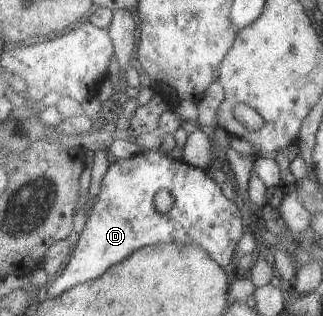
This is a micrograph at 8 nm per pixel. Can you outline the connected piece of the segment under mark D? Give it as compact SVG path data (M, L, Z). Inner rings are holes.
M158 150L146 151L140 155L134 155L132 159L120 159L112 164L102 181L102 193L96 197L92 215L87 219L75 252L70 258L65 269L58 274L56 279L49 279L45 285L48 297L54 298L76 285L88 283L99 279L112 267L120 261L132 256L134 251L146 245L154 243L182 243L182 245L198 245L210 253L210 257L222 267L232 263L234 251L238 248L238 243L244 236L244 219L234 203L234 199L224 197L222 187L210 176L207 171L192 167L185 161L176 161L170 159L166 153ZM166 190L174 198L173 207L167 213L160 213L156 209L156 195L158 191Z

